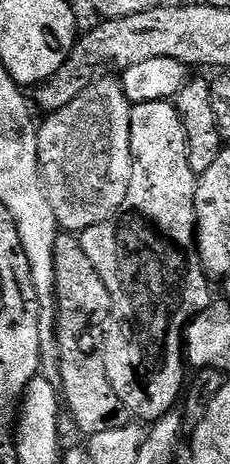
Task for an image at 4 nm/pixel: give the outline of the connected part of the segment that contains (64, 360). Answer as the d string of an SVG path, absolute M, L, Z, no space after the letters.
M73 233L58 234L55 241L53 261L55 263L55 279L53 294L55 296L55 314L57 317L57 345L61 351L61 385L59 391L63 396L63 407L69 410L73 423L85 437L95 433L103 433L107 429L122 426L121 415L126 414L124 405L119 401L115 389L111 389L111 381L107 381L105 370L101 364L100 354L81 355L81 338L85 330L93 323L97 314L106 310L109 294L95 273L95 265L83 253L80 238Z

